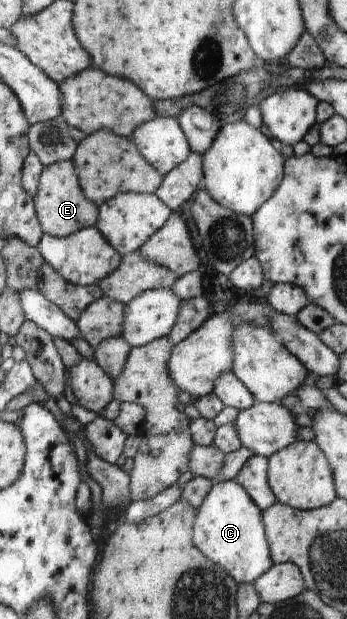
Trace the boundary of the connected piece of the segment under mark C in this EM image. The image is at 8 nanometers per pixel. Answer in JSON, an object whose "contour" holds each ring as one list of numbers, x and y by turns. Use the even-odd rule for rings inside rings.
{"contour":[[235,479,215,482,201,506,196,509,196,515,197,528,192,528,192,532,197,532,196,547,226,569,238,584,254,583,274,565,271,564,269,546,263,532,261,510,248,495,244,485]]}

